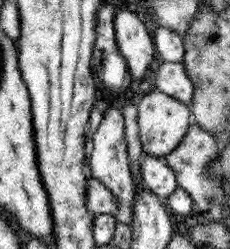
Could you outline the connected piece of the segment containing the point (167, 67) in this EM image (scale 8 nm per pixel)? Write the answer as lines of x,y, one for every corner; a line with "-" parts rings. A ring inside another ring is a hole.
164,62
157,68
155,80
158,90
189,105
193,98
193,81
182,62

